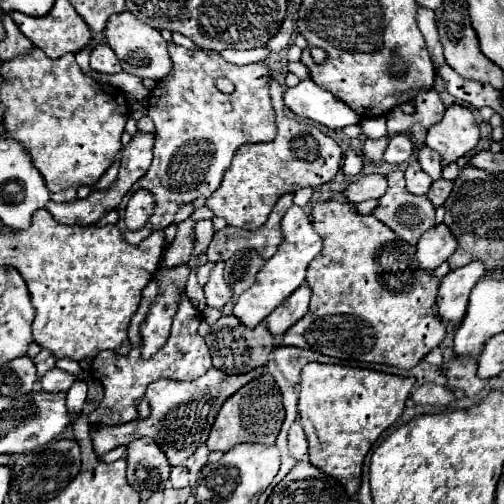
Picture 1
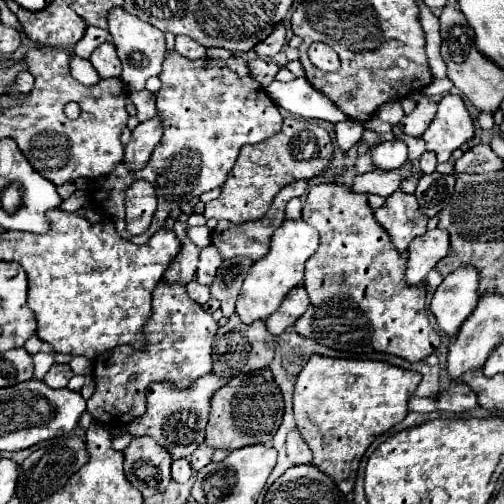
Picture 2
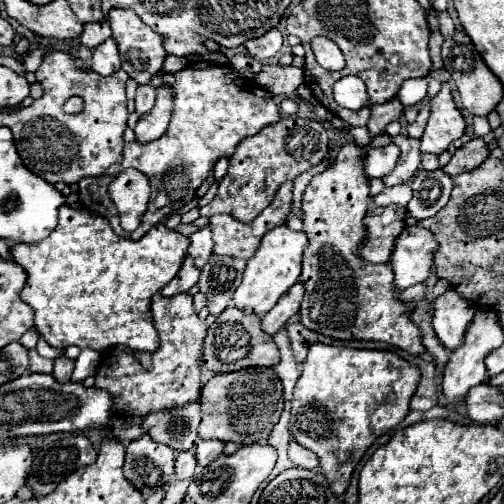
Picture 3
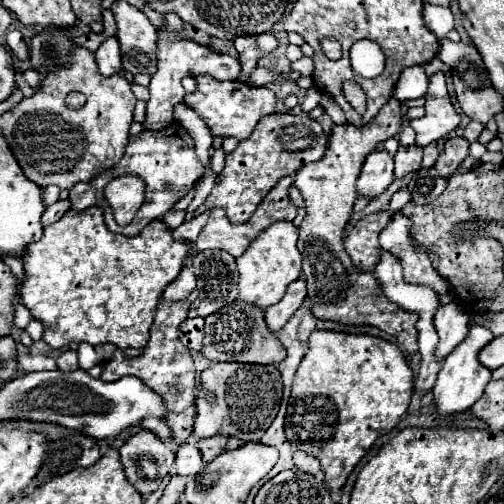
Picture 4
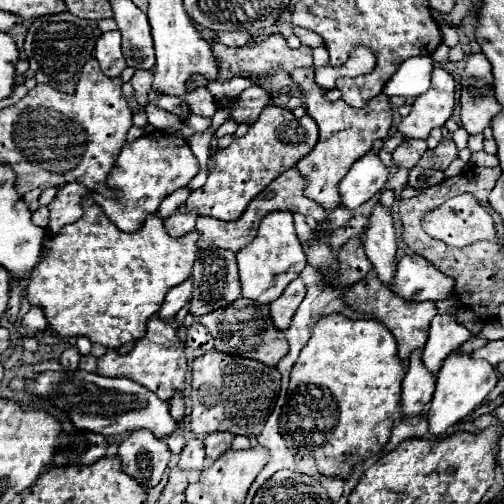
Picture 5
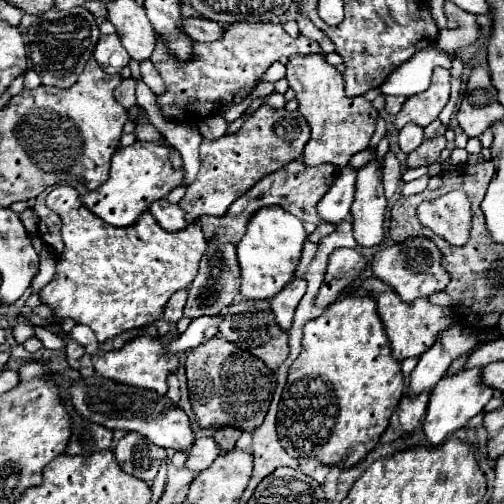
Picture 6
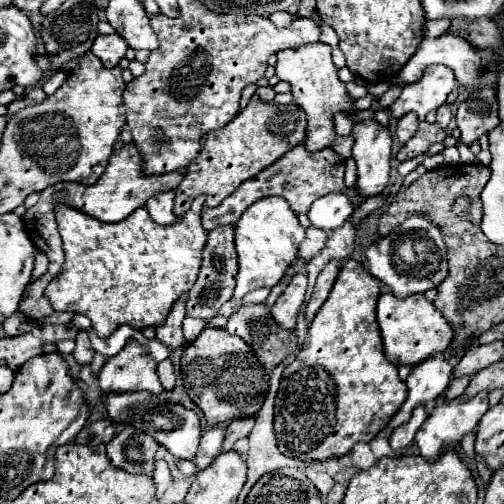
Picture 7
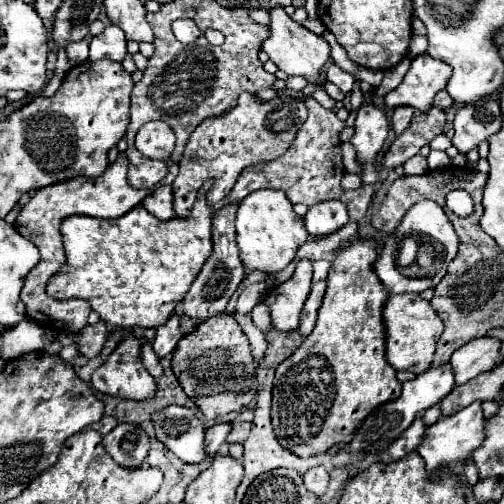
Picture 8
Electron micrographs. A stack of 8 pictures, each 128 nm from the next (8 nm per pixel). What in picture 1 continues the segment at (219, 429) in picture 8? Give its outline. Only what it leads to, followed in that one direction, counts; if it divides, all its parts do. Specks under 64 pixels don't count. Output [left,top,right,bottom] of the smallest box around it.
[170,466,188,488]

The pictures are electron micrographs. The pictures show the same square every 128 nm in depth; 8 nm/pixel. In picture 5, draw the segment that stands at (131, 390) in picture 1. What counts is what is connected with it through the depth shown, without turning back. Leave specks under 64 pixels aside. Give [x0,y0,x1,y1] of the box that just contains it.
[98,318,188,402]

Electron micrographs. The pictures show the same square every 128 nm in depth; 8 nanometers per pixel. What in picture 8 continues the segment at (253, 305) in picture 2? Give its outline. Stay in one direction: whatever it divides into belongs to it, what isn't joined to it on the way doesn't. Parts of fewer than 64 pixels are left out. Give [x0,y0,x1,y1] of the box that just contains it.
[236,190,310,276]

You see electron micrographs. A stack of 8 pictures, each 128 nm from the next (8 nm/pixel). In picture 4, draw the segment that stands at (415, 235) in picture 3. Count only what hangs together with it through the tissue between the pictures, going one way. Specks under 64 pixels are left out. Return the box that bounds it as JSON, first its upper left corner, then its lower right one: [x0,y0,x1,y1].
[379,212,452,304]

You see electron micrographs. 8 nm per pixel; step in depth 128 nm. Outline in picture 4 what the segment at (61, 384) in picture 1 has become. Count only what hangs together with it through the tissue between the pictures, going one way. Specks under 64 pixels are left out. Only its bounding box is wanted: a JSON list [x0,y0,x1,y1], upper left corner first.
[56,350,78,372]

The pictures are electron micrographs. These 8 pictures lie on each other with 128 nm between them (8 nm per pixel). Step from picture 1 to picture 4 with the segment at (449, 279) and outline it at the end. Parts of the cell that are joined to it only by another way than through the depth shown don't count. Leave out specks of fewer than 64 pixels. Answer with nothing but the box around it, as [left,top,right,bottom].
[434,302,470,360]

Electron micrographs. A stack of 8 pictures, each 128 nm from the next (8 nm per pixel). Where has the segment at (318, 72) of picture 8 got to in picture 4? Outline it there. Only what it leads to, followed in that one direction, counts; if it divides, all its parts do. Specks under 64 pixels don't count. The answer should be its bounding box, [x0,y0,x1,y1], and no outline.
[294,98,418,354]

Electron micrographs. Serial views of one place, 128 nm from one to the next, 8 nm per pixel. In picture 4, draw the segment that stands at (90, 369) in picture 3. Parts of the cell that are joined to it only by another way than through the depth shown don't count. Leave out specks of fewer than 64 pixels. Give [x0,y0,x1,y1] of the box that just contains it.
[78,344,100,370]

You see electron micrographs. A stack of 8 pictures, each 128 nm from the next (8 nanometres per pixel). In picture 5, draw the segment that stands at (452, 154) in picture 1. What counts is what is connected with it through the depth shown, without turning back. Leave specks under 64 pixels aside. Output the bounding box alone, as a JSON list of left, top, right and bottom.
[398,66,454,140]

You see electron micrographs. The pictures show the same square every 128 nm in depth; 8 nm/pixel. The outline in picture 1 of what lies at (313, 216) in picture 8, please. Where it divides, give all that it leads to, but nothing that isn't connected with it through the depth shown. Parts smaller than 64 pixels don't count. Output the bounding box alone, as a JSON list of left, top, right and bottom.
[384,134,414,166]

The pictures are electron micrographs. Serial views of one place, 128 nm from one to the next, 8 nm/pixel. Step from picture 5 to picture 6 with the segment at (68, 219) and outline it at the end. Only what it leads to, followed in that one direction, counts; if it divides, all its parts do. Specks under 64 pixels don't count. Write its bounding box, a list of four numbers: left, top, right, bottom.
[34,140,184,254]

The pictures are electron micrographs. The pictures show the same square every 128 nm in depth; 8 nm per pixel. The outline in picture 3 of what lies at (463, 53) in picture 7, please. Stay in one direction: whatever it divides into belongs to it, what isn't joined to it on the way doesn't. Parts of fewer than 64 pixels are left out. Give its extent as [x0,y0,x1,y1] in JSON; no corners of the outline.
[398,80,428,106]

